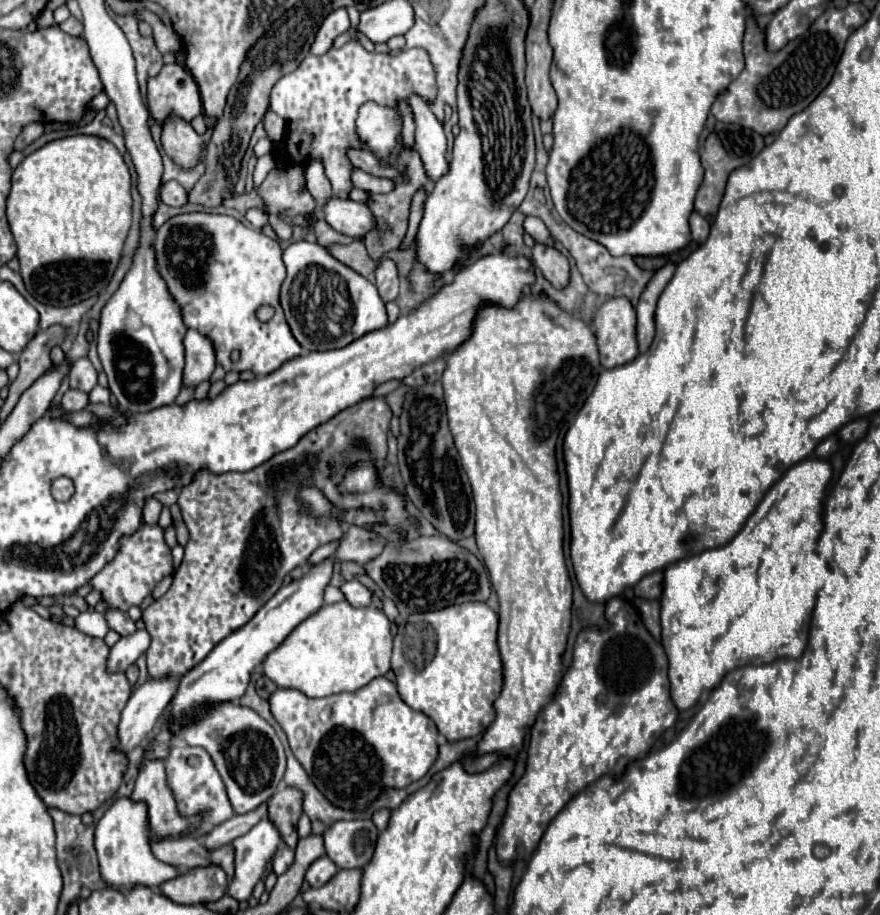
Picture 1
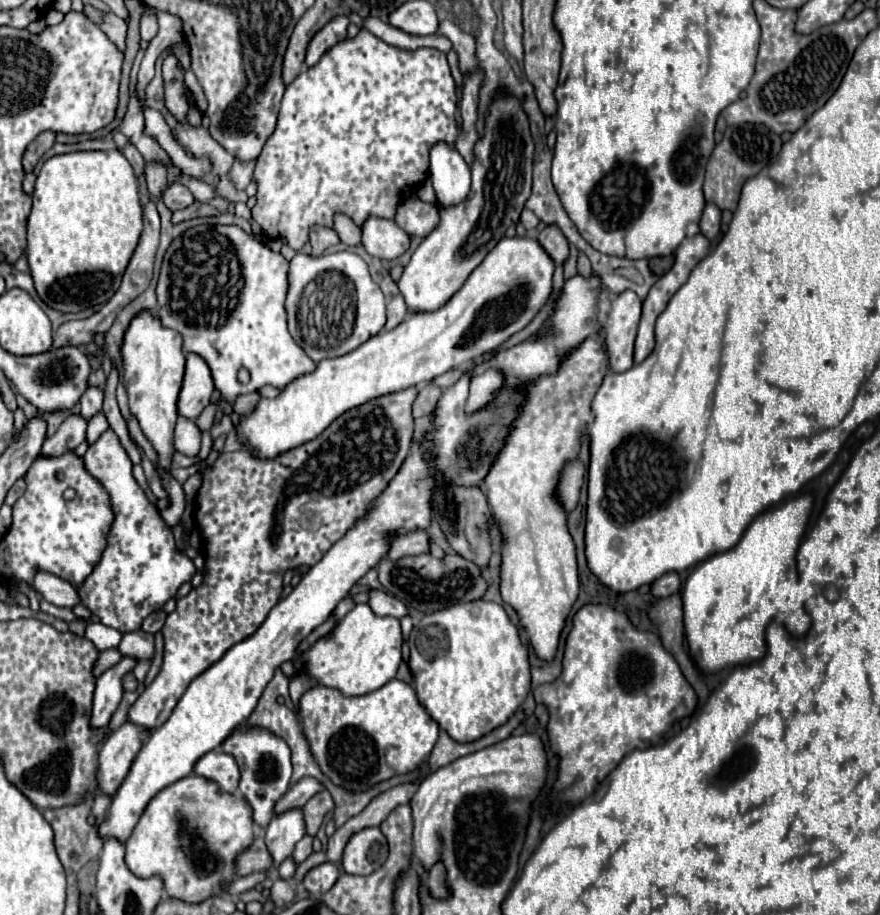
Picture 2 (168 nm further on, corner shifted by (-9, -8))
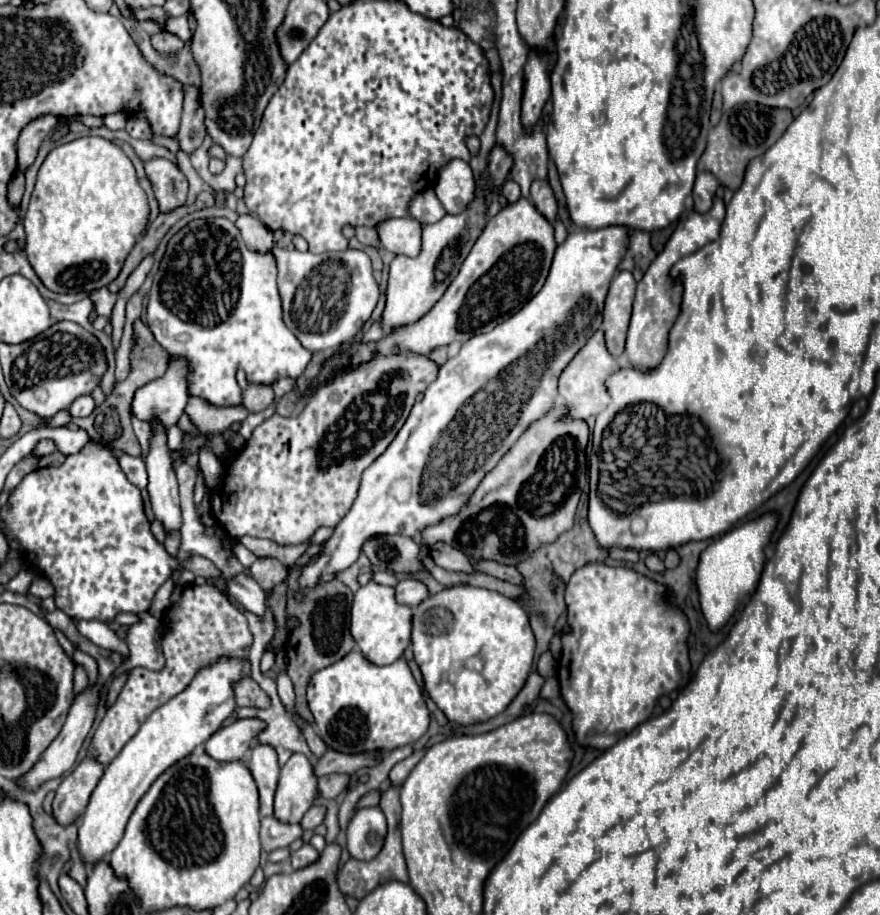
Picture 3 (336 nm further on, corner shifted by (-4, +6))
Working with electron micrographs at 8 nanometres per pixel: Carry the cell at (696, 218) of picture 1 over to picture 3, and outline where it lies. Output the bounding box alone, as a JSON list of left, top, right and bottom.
[694,172,718,212]

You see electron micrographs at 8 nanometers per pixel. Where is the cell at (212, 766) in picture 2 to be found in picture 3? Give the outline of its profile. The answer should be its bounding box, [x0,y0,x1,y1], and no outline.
[206,718,266,762]

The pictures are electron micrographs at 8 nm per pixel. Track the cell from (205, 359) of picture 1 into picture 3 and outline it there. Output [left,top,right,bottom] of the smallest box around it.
[132,358,190,428]

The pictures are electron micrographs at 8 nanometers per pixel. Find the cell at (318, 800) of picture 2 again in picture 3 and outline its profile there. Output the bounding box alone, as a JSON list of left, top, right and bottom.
[318,774,350,798]

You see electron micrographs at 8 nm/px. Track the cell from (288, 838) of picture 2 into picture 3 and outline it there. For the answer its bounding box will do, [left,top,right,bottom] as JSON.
[274,754,318,822]

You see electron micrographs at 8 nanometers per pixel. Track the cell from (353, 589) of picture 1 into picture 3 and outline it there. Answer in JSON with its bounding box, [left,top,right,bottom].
[396,578,430,606]

